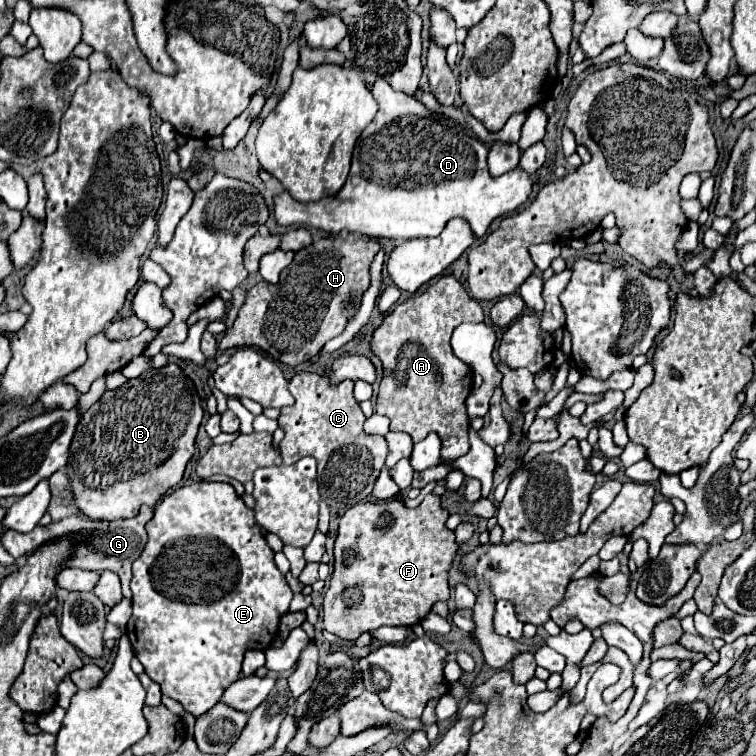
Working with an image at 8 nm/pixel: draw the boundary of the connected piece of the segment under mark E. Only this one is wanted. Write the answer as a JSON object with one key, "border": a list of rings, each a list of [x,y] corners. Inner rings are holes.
{"border":[[[199,480],[199,482],[193,482],[193,484],[187,484],[187,486],[181,486],[181,488],[173,490],[171,494],[167,494],[155,506],[155,514],[147,522],[147,534],[149,534],[149,540],[147,540],[141,556],[133,562],[133,578],[131,578],[133,616],[127,622],[125,634],[129,636],[129,640],[133,644],[135,656],[145,666],[145,672],[151,676],[151,680],[155,680],[161,686],[163,694],[169,696],[169,698],[173,698],[173,700],[177,700],[177,702],[181,702],[183,708],[187,712],[191,712],[193,716],[201,716],[203,712],[207,712],[209,708],[213,708],[221,700],[223,692],[239,678],[243,654],[247,650],[267,650],[275,642],[275,638],[279,634],[281,616],[289,612],[289,604],[291,604],[291,598],[293,598],[293,590],[289,588],[285,576],[279,572],[279,568],[277,568],[277,564],[273,560],[273,550],[267,546],[265,536],[261,534],[259,526],[255,524],[253,510],[249,510],[245,506],[245,502],[237,496],[237,492],[235,492],[235,488],[231,484]]]}

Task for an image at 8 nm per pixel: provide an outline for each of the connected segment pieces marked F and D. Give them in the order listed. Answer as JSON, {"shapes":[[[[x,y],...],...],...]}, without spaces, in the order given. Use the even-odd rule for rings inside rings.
{"shapes":[[[[427,494],[427,498],[413,510],[399,498],[359,502],[351,506],[339,522],[335,540],[335,570],[323,602],[323,628],[353,642],[361,632],[373,632],[379,626],[415,626],[431,612],[435,602],[447,600],[447,572],[459,548],[455,532],[445,526],[447,518],[449,512],[441,506],[441,496],[437,494]],[[381,536],[385,536],[385,546],[379,546]],[[371,548],[377,548],[377,556],[367,556],[371,554]]],[[[377,80],[373,84],[373,96],[379,102],[379,112],[375,120],[363,130],[363,134],[357,140],[355,154],[353,154],[353,164],[351,172],[347,178],[347,184],[335,194],[327,196],[319,202],[299,202],[291,198],[289,192],[281,192],[273,198],[275,202],[275,220],[279,226],[311,226],[319,228],[325,232],[357,232],[361,236],[371,236],[371,238],[425,238],[425,236],[439,236],[445,224],[451,218],[465,218],[469,220],[473,234],[481,238],[489,224],[497,216],[507,216],[519,210],[531,196],[533,186],[535,186],[535,176],[521,170],[521,166],[513,168],[511,172],[503,176],[491,176],[487,168],[487,152],[485,152],[485,142],[471,138],[471,134],[463,128],[457,126],[453,120],[445,118],[441,112],[431,112],[427,110],[415,96],[409,96],[405,92],[393,90],[385,80]],[[369,156],[377,166],[375,176],[421,176],[421,184],[413,186],[389,186],[389,184],[379,184],[363,176],[359,160],[369,160]],[[353,176],[359,176],[359,184],[353,184]]]]}

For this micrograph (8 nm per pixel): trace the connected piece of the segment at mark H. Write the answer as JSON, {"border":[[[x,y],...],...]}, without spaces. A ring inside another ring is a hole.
{"border":[[[327,236],[299,250],[277,284],[263,280],[249,290],[233,328],[225,332],[219,348],[257,346],[289,366],[315,358],[327,340],[345,330],[353,308],[361,306],[363,292],[369,288],[369,266],[379,250],[377,240],[361,236]]]}

